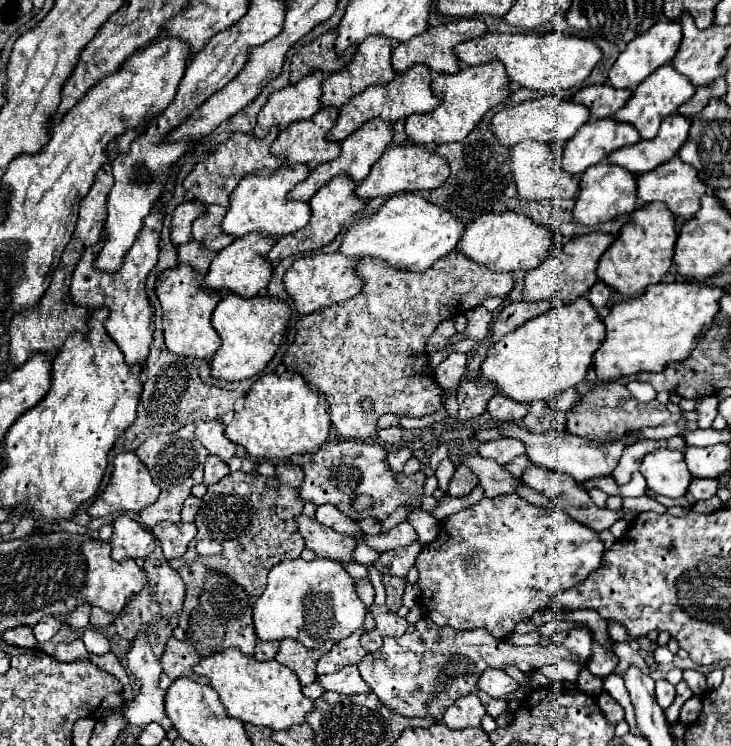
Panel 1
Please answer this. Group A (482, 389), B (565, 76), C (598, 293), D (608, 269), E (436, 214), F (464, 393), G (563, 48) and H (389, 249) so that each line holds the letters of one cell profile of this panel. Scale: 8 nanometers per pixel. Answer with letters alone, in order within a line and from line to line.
A F
B G
C
D
E H

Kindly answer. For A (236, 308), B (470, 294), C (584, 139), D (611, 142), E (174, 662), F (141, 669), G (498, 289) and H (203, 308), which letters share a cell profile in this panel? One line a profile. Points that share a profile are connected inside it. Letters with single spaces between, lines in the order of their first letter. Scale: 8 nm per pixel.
A
B G
C D
E
F
H

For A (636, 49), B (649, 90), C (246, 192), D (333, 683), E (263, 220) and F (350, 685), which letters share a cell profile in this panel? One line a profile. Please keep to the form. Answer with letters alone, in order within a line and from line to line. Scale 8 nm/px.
A
B
C E
D F

